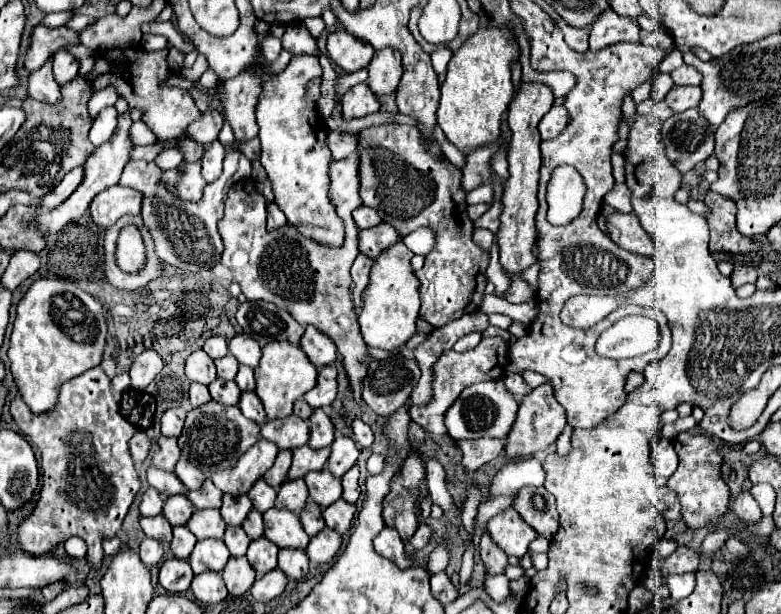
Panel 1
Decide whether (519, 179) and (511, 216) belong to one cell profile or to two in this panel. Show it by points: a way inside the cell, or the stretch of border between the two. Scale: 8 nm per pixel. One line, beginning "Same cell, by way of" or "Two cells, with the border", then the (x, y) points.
Same cell, by way of (515, 198)

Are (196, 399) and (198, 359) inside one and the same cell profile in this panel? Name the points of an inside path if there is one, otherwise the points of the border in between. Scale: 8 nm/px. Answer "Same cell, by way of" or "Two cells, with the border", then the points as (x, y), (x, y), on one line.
Two cells, with the border (191, 382), (202, 383), (202, 385), (208, 386)

